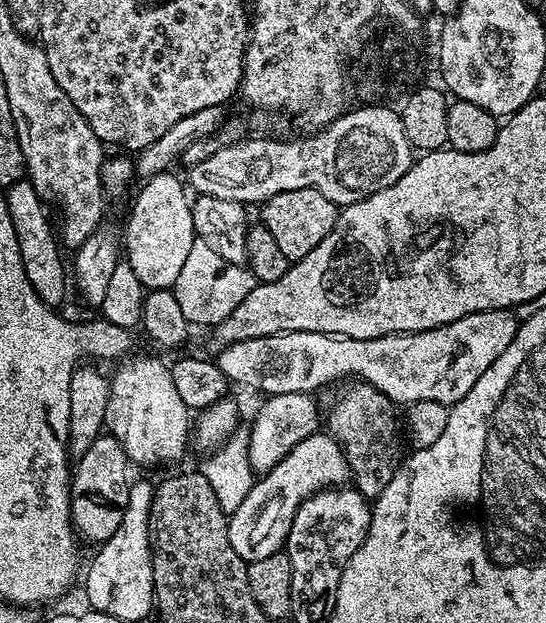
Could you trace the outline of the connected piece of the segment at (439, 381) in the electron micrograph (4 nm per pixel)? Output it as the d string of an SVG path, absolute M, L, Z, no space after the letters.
M502 309L471 313L459 321L451 321L435 329L370 339L306 331L279 333L267 337L251 337L247 341L235 341L216 352L215 362L230 384L238 383L241 387L262 391L261 395L265 397L285 393L317 393L320 387L325 387L336 379L348 380L350 377L356 377L360 382L370 383L372 387L379 389L379 393L383 393L395 405L421 401L452 405L458 403L467 393L471 393L471 385L475 385L475 381L479 381L479 377L483 377L483 373L487 373L490 365L497 360L499 353L503 353L503 349L511 345L518 326L516 314L512 310Z

